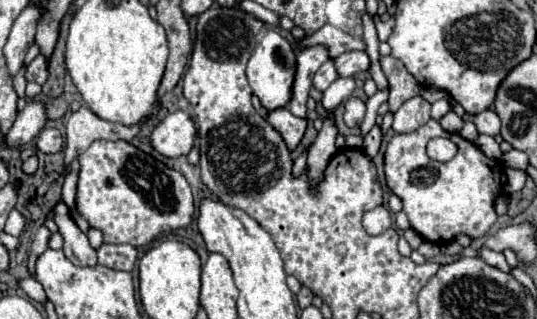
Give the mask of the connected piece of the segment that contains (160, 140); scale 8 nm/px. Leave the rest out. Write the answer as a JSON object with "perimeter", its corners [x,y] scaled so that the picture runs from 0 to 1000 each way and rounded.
{"perimeter":[[[328,345],[283,408],[279,445],[309,495],[350,483],[365,445],[365,389],[350,351]]]}

